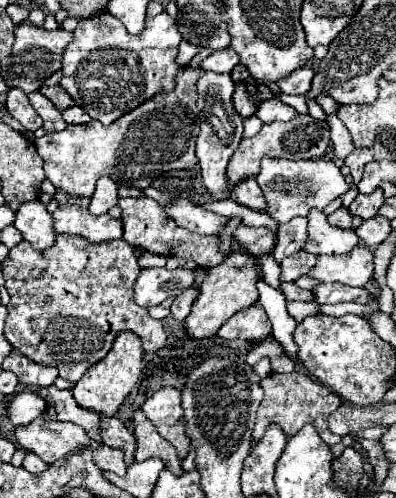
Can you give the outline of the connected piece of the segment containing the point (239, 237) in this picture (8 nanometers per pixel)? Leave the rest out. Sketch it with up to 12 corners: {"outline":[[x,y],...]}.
{"outline":[[241,222],[233,240],[249,254],[269,254],[277,236],[267,228],[253,228]]}

